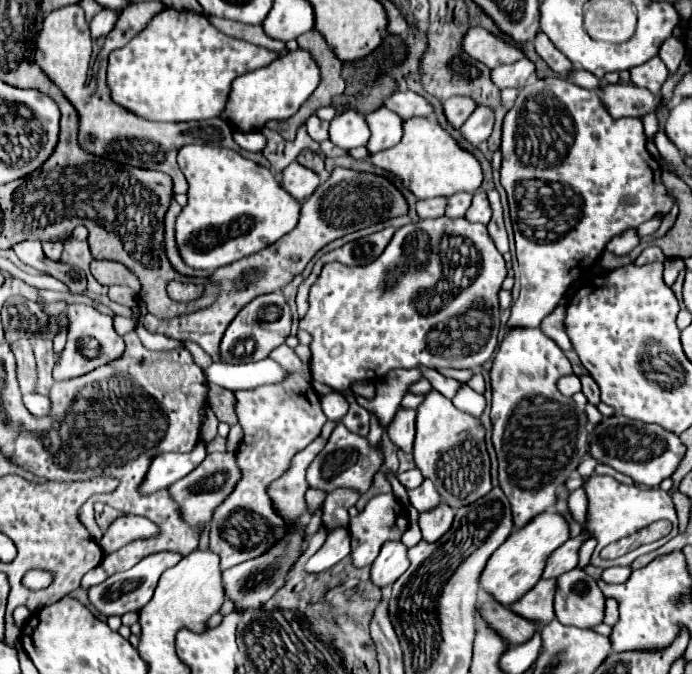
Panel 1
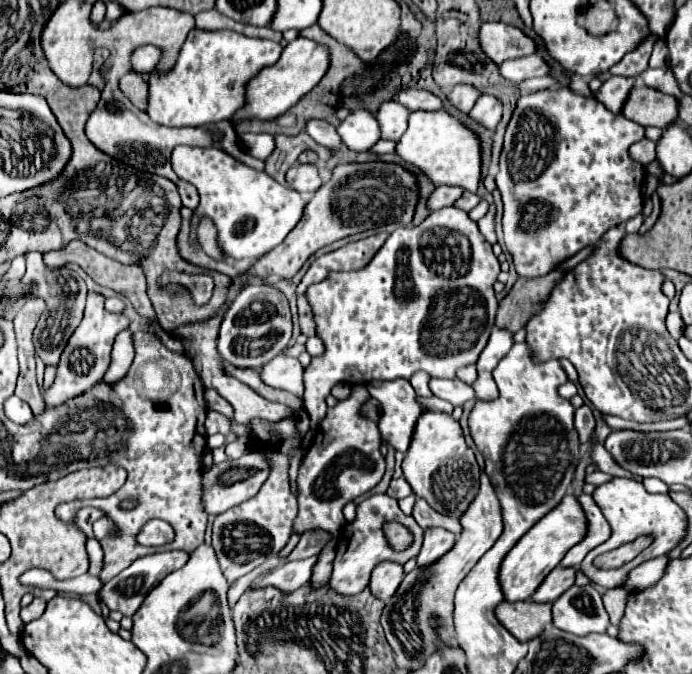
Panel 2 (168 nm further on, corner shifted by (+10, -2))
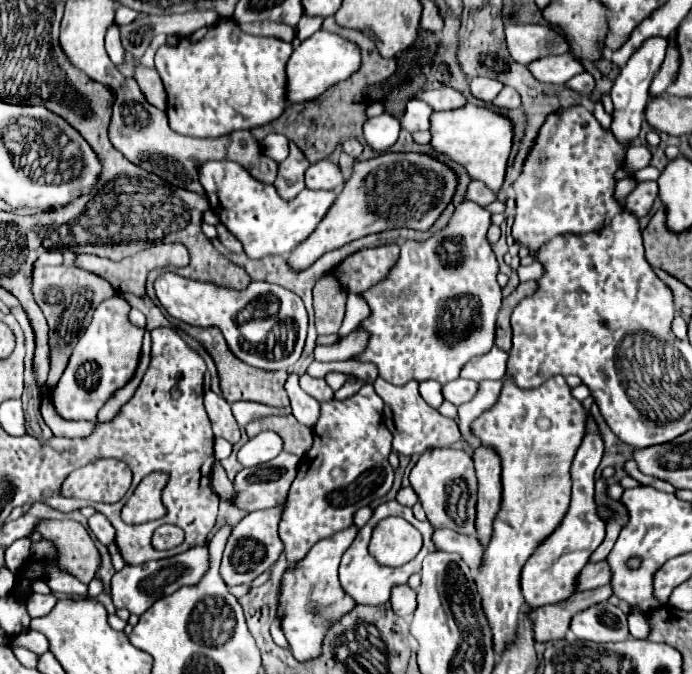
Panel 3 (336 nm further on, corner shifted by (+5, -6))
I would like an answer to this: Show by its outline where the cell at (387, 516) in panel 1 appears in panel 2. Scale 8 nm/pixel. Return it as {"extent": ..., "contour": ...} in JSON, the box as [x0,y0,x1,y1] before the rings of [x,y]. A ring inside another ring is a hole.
{"extent":[330,494,422,594],"contour":[[[374,494],[356,506],[354,522],[346,524],[340,530],[336,558],[334,558],[334,570],[330,576],[330,586],[340,594],[358,594],[368,586],[370,572],[372,572],[374,564],[378,564],[380,560],[394,560],[394,562],[404,564],[408,558],[418,554],[420,544],[422,544],[422,528],[416,524],[416,520],[412,516],[406,516],[398,508],[398,502],[394,498],[390,498],[388,494]],[[388,522],[398,522],[410,530],[414,540],[406,550],[392,550],[390,548],[386,534],[384,534],[384,524],[388,524]]]}

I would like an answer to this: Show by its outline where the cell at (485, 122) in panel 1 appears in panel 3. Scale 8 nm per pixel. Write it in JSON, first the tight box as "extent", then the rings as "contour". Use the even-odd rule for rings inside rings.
{"extent":[493,86,521,110],"contour":[[[505,86],[505,88],[501,90],[501,94],[493,100],[493,104],[495,104],[497,108],[501,108],[501,110],[515,110],[515,108],[521,106],[521,96],[519,96],[519,92],[517,92],[515,88]]]}

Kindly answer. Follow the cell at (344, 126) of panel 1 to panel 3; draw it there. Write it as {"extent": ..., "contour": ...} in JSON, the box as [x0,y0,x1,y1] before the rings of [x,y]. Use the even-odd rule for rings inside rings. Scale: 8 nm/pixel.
{"extent":[363,114,401,152],"contour":[[[391,114],[369,118],[363,126],[365,142],[377,152],[385,152],[387,148],[391,148],[397,142],[399,132],[401,132],[401,120]]]}

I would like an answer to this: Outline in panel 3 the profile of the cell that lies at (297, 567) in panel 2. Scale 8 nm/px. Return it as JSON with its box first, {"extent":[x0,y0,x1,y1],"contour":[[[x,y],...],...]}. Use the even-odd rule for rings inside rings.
{"extent":[270,617,289,648],"contour":[[[279,617],[273,622],[273,624],[270,627],[271,636],[273,638],[273,641],[283,647],[287,648],[289,646],[288,641],[286,640],[282,630],[281,630],[281,623],[279,620]]]}

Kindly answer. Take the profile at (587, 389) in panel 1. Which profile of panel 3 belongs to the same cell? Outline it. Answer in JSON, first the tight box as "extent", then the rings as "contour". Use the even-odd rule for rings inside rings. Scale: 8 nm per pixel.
{"extent":[521,418,605,608],"contour":[[[593,418],[587,420],[587,436],[583,444],[579,446],[575,460],[571,464],[571,480],[573,480],[573,504],[569,508],[569,516],[565,516],[561,528],[537,548],[537,554],[533,554],[521,574],[521,590],[525,596],[525,602],[531,608],[547,606],[547,604],[557,604],[561,600],[567,600],[577,592],[577,576],[581,574],[583,566],[589,562],[589,556],[597,550],[597,546],[605,538],[605,524],[597,520],[597,514],[593,512],[595,508],[595,470],[601,462],[603,456],[603,440],[599,434],[599,428]]]}

